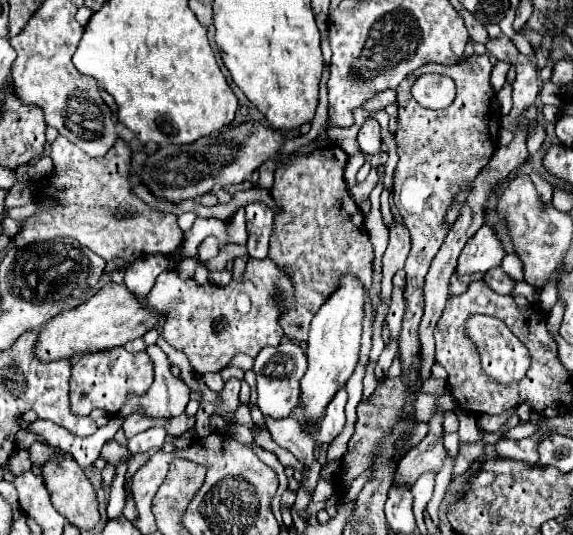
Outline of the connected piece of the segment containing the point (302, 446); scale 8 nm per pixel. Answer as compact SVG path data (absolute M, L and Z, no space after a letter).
M266 418L266 424L268 424L268 432L272 434L272 440L278 446L290 450L298 458L298 462L302 462L306 472L300 484L306 488L310 496L314 496L322 470L322 466L314 460L314 438L302 426L298 426L300 422L294 418L282 418L282 420Z

